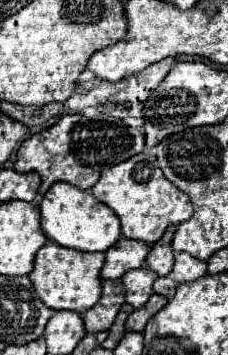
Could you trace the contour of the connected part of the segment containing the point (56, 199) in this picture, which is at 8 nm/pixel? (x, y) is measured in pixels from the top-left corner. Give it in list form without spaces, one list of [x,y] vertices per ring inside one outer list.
[[[53,183],[53,187],[49,187],[49,191],[43,195],[39,211],[43,235],[61,247],[79,251],[105,251],[121,237],[119,217],[107,205],[97,201],[91,191],[77,189],[71,183]]]

